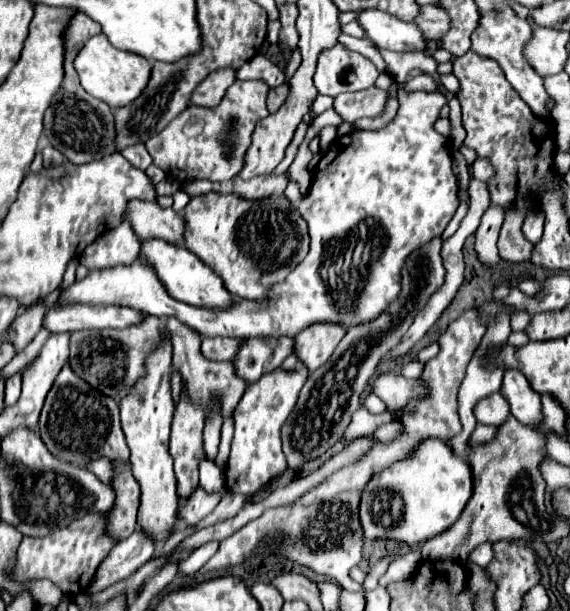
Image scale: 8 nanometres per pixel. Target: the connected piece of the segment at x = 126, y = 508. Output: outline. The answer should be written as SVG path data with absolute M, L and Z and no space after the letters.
M115 464L117 476L113 488L117 492L115 506L109 510L107 530L117 538L127 538L137 526L137 508L139 508L139 484L133 478L129 464Z

